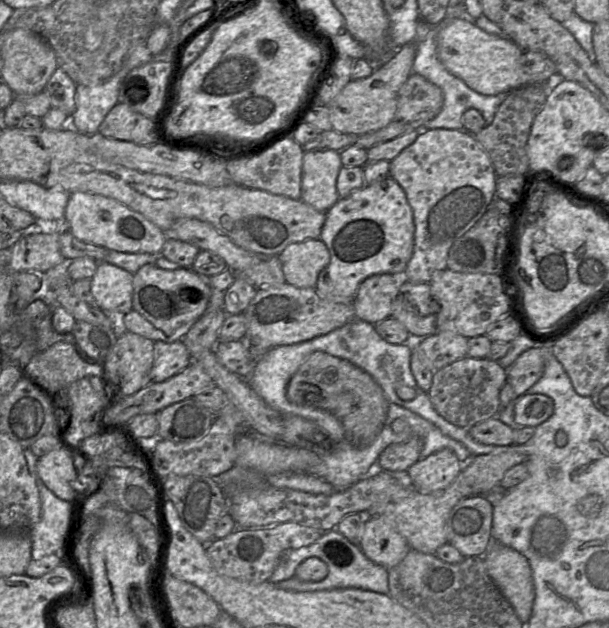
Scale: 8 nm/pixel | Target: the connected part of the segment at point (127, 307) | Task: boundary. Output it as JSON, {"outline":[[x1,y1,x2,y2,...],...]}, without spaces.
{"outline":[[99,262,91,278,91,292,102,311,125,315,133,310,134,274,110,263]]}

